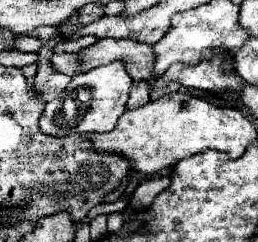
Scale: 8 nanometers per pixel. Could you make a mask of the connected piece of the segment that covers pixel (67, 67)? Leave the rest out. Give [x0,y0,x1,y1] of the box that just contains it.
[52,54,82,76]

